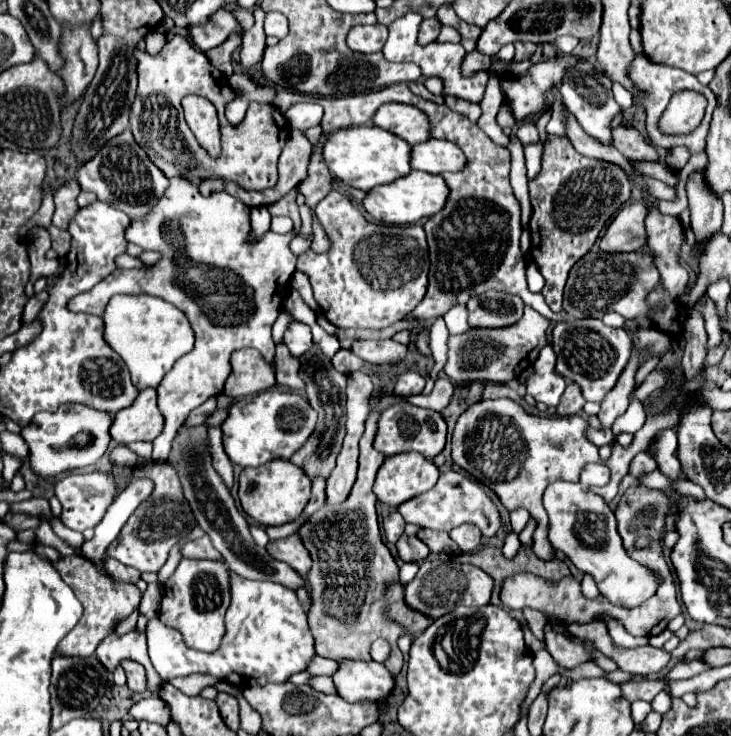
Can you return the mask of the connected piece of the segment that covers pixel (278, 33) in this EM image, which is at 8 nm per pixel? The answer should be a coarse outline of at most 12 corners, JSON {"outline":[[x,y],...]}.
{"outline":[[266,13],[264,31],[266,36],[282,39],[288,34],[288,20],[269,17]]}

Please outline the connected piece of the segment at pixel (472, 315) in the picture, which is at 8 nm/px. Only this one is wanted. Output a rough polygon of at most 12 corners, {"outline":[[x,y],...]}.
{"outline":[[486,291],[466,309],[470,327],[510,327],[524,301]]}

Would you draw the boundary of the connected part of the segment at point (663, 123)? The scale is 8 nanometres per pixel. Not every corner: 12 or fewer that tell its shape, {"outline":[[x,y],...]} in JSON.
{"outline":[[677,92],[660,119],[664,133],[690,133],[707,101]]}

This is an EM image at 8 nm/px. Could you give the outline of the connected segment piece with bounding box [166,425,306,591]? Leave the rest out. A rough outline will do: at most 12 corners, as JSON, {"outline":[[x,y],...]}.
{"outline":[[208,425],[180,427],[166,463],[196,523],[244,579],[306,587],[254,543],[212,465]]}

